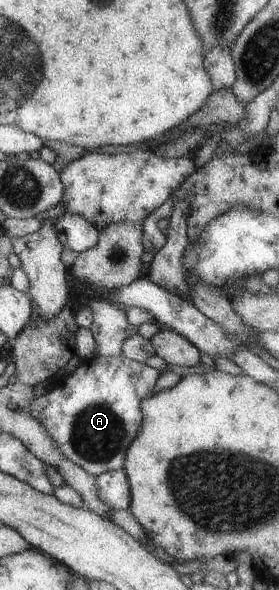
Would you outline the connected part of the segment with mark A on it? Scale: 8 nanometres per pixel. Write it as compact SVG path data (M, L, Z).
M97 356L80 361L79 366L56 385L29 403L29 416L43 426L55 442L59 454L91 476L119 470L125 452L141 423L141 400L155 394L159 371L143 363L119 356Z

